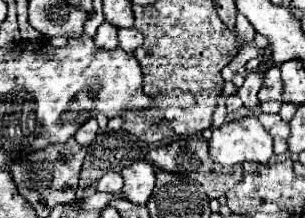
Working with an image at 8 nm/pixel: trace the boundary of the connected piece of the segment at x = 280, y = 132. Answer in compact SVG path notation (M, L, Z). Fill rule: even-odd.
M261 113L259 121L265 127L265 131L273 137L275 155L285 153L287 151L287 137L289 137L289 123L285 123L279 115L267 115L267 113Z

